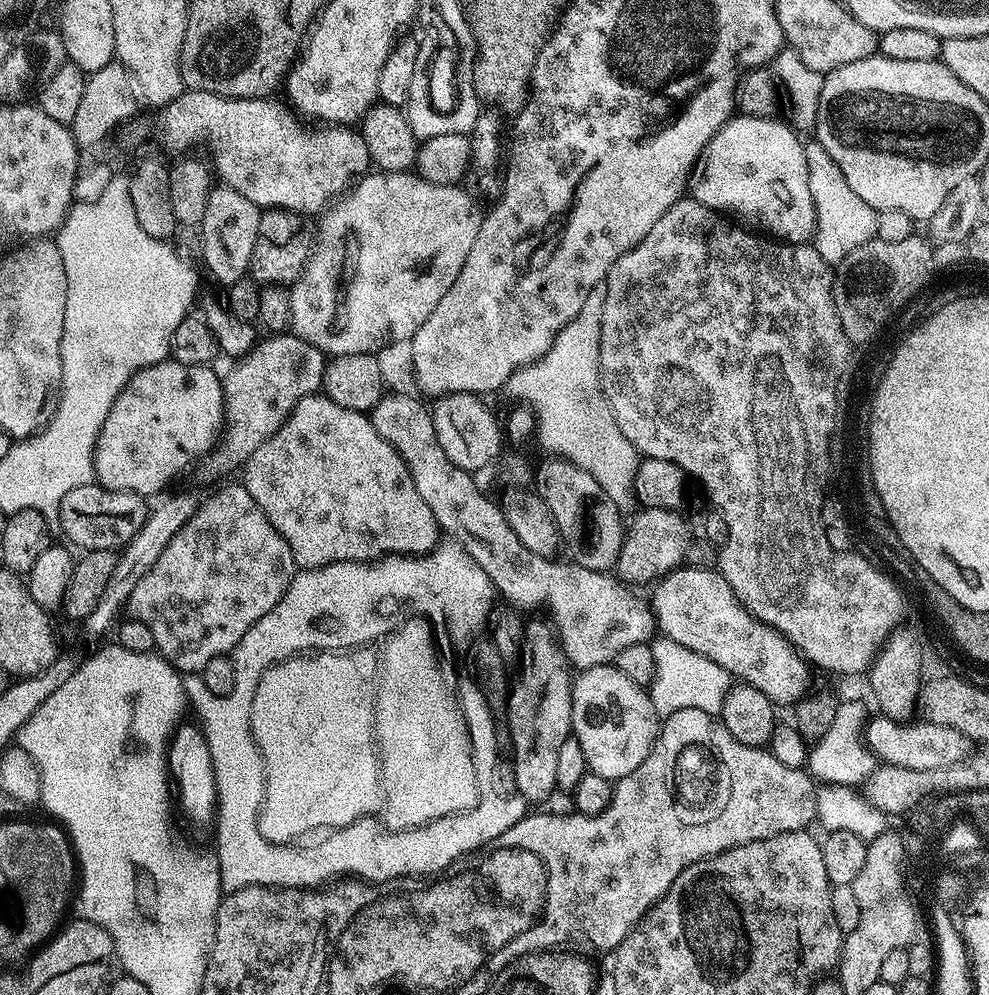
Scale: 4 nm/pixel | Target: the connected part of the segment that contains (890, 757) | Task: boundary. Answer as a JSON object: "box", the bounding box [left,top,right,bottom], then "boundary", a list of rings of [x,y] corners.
{"box":[866,714,965,770],"boundary":[[[876,714],[871,720],[872,717],[866,724],[866,744],[885,764],[904,766],[906,770],[934,770],[934,766],[942,766],[960,759],[965,751],[965,736],[953,728],[927,722],[901,722],[883,714]]]}

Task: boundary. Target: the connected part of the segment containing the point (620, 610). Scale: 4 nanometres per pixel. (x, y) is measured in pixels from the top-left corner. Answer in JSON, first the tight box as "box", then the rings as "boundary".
{"box":[372,391,657,670],"boundary":[[[389,391],[372,407],[372,425],[374,430],[378,430],[378,434],[382,434],[382,438],[386,438],[386,442],[390,442],[390,446],[394,446],[394,450],[398,450],[398,454],[406,462],[410,476],[418,486],[418,494],[422,494],[426,506],[430,506],[430,514],[434,514],[441,533],[449,541],[461,544],[466,554],[470,554],[470,558],[474,558],[474,562],[482,566],[493,589],[499,595],[501,592],[504,595],[501,597],[517,610],[532,608],[545,600],[552,611],[551,619],[555,624],[559,642],[564,647],[568,663],[576,670],[613,663],[618,650],[622,650],[623,647],[651,641],[657,631],[656,618],[652,615],[651,607],[645,601],[643,604],[632,593],[635,591],[629,585],[621,582],[615,575],[586,570],[586,566],[575,562],[559,564],[559,559],[535,556],[530,550],[526,550],[526,546],[522,546],[522,542],[518,542],[518,534],[510,530],[510,522],[506,522],[499,503],[493,497],[491,500],[476,485],[477,477],[471,471],[456,466],[447,458],[445,451],[438,444],[429,405],[424,405],[425,401],[420,400],[415,400],[404,392]]]}

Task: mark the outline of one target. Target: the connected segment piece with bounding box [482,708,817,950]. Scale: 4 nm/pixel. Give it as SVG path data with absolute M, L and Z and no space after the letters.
M687 708L667 713L663 717L660 733L656 736L650 754L646 754L638 770L626 774L626 778L615 781L612 797L606 810L602 810L597 816L584 816L575 810L568 811L569 813L536 812L533 816L532 813L525 814L518 822L514 822L514 826L510 826L506 840L504 836L494 838L489 844L484 845L482 851L485 856L490 856L496 852L505 852L508 848L511 852L530 854L530 858L544 856L544 864L548 864L548 876L552 876L552 884L548 884L548 892L552 892L552 896L548 896L548 912L544 912L544 924L548 924L548 928L556 932L556 916L560 916L560 940L564 940L564 936L572 936L572 946L589 944L592 948L614 950L622 942L622 938L626 938L626 934L636 929L640 919L659 902L662 894L670 890L674 878L678 878L678 874L682 874L686 866L694 866L694 862L717 856L734 846L742 846L746 842L758 842L762 838L774 838L778 834L787 832L805 831L809 827L808 823L816 820L816 790L817 785L813 777L804 768L782 766L782 762L778 762L778 758L774 758L772 753L764 748L742 746L742 742L738 742L738 738L734 738L734 734L726 730L726 726L720 719L702 710Z

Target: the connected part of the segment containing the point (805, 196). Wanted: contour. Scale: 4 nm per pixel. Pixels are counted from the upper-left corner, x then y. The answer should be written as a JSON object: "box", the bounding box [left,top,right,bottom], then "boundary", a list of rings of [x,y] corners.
{"box":[687,115,816,244],"boundary":[[[733,115],[712,135],[700,152],[692,175],[688,178],[687,191],[691,199],[712,208],[728,218],[735,218],[741,225],[768,238],[785,244],[802,244],[816,234],[814,198],[810,198],[810,178],[806,174],[806,154],[801,137],[783,119],[770,116]]]}

